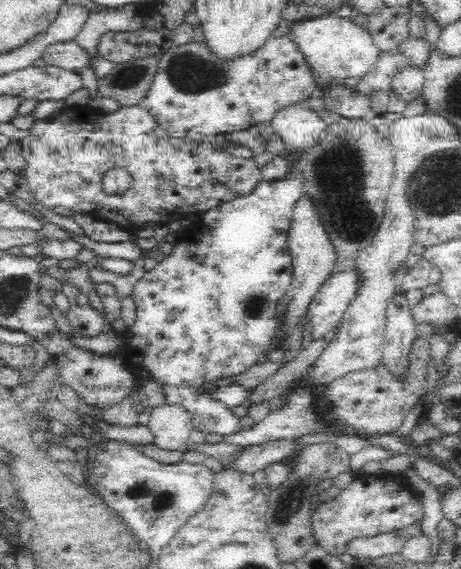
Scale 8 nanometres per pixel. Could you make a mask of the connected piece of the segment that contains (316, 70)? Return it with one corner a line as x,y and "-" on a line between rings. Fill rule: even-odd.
322,17
300,21
292,27
289,37
298,46
305,63
315,76
324,75
331,79
362,78
374,67
380,55
369,30
354,23
353,18

